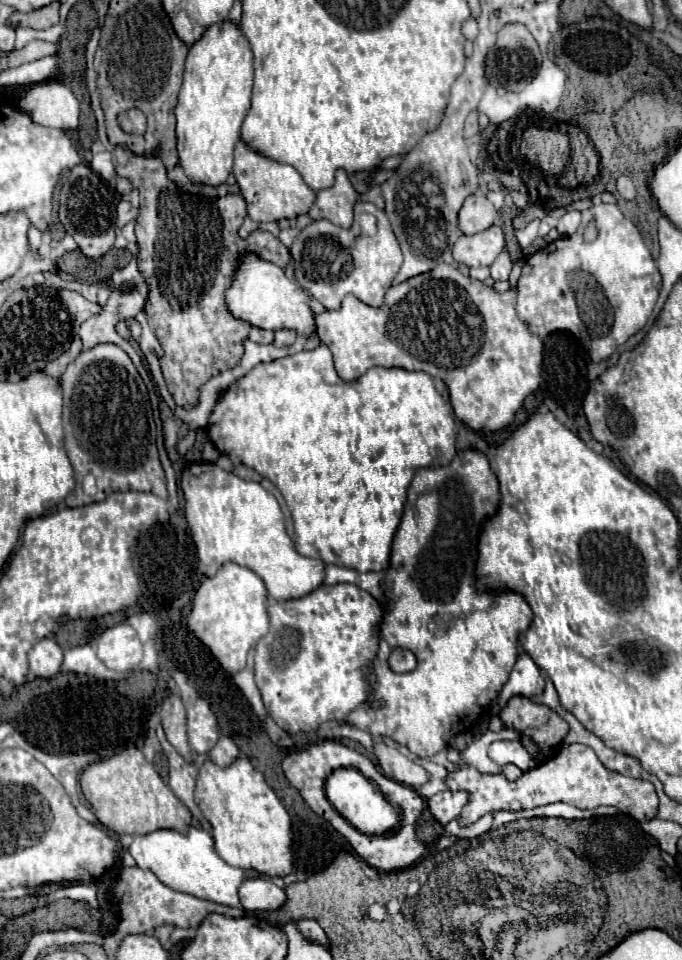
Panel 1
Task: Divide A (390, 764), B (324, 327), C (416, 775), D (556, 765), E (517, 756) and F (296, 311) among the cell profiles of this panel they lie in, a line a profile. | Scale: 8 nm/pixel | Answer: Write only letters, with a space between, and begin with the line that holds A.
A C
B
D
E
F

